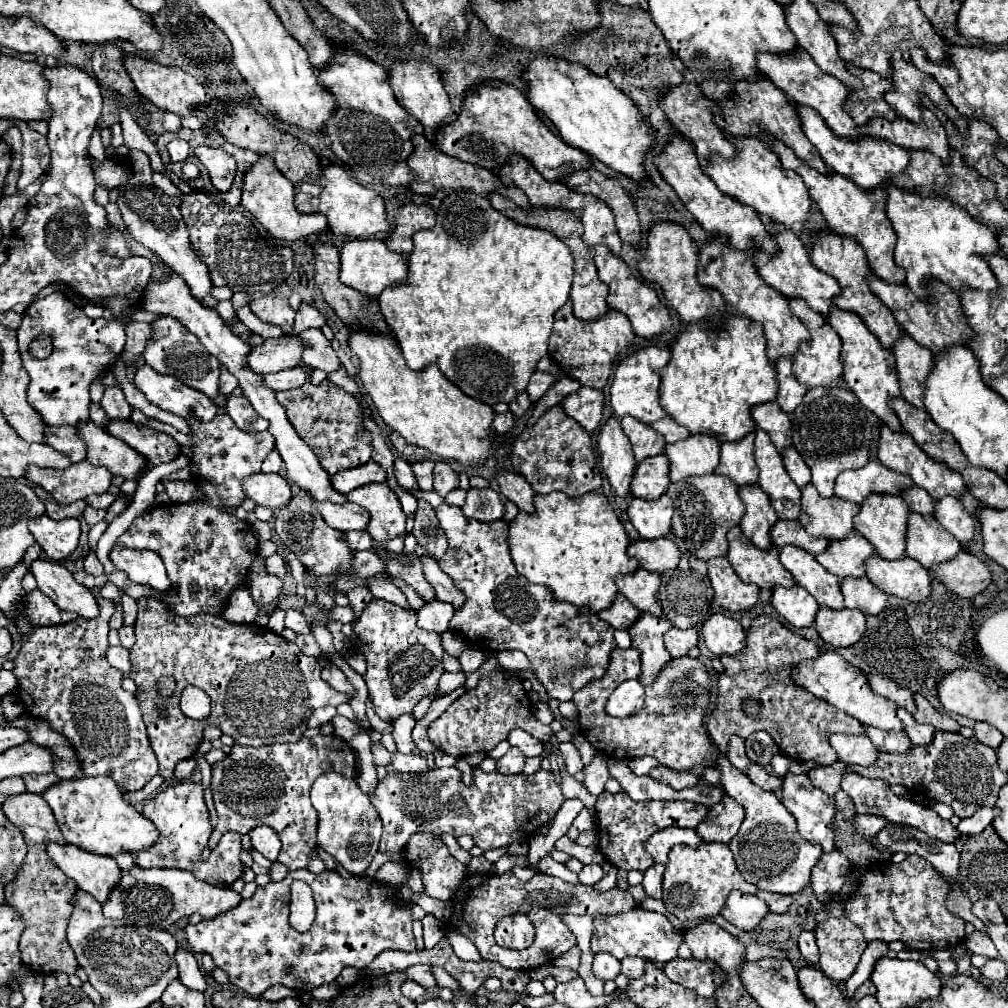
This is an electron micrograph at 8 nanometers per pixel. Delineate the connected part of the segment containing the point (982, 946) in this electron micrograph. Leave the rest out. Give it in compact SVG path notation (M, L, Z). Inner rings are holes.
M973 931L973 933L965 939L965 945L967 945L969 951L979 953L979 955L985 955L985 957L989 957L989 959L999 957L999 951L995 949L993 941L991 941L991 939L987 937L987 933L983 933L983 931Z

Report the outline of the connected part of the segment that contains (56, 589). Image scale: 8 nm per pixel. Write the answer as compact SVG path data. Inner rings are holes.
M35 559L29 571L37 579L39 591L43 591L59 609L75 611L79 617L85 619L97 617L99 607L95 597L85 585L79 585L73 579L73 573L69 569L53 561Z

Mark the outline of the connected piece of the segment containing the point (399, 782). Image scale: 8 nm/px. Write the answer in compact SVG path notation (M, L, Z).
M479 766L473 768L473 785L465 787L459 769L433 769L423 775L387 775L377 781L377 787L369 793L381 821L381 853L401 851L409 837L415 833L441 835L449 833L453 837L471 835L475 845L481 849L497 849L511 845L519 839L527 839L535 827L547 825L565 797L551 771L537 771L535 775L501 775L499 771L484 772Z

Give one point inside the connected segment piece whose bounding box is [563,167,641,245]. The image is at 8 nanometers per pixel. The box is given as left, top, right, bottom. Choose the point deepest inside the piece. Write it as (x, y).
(609, 190)

